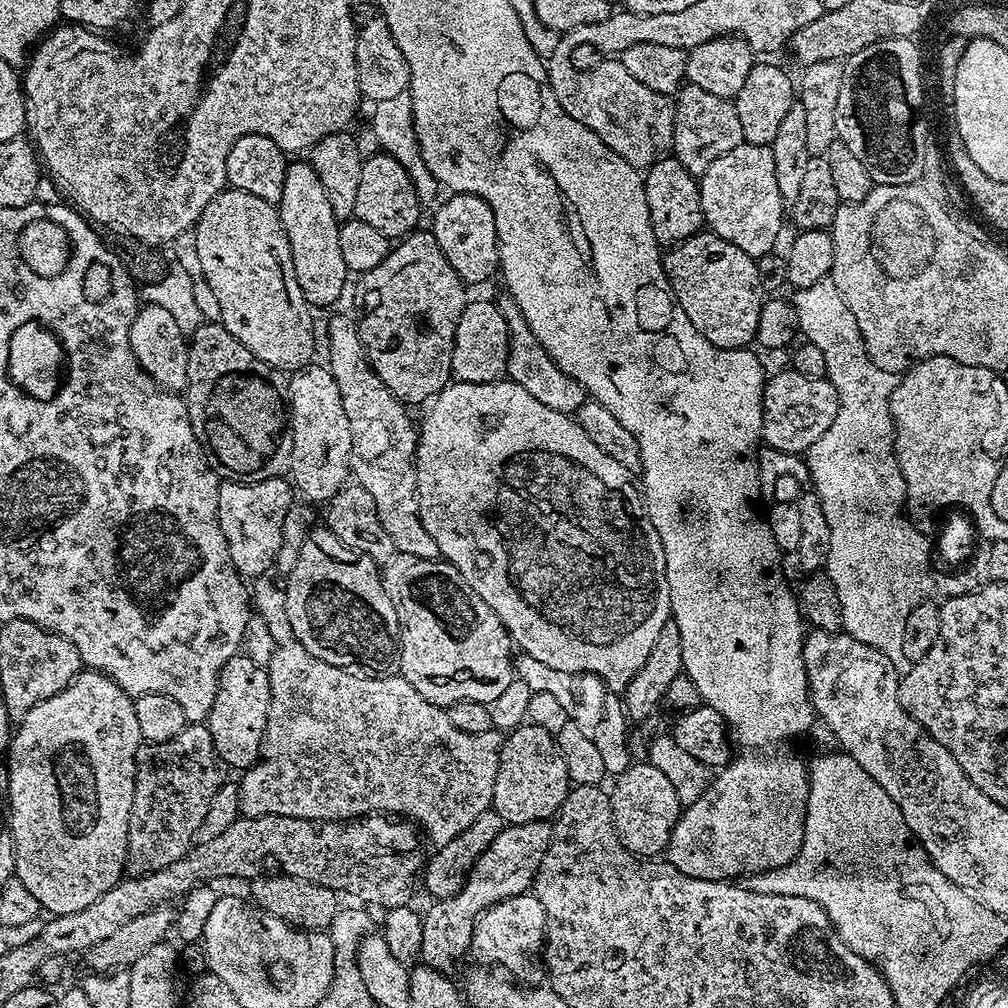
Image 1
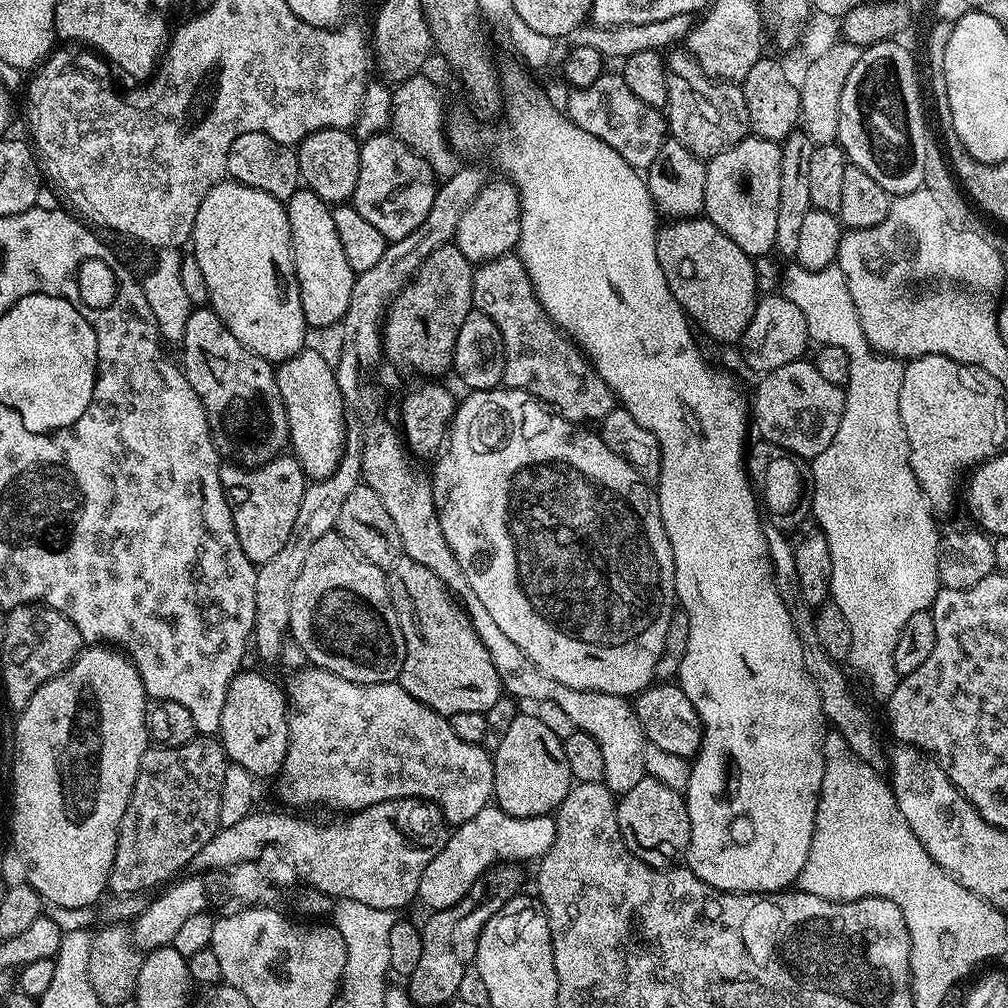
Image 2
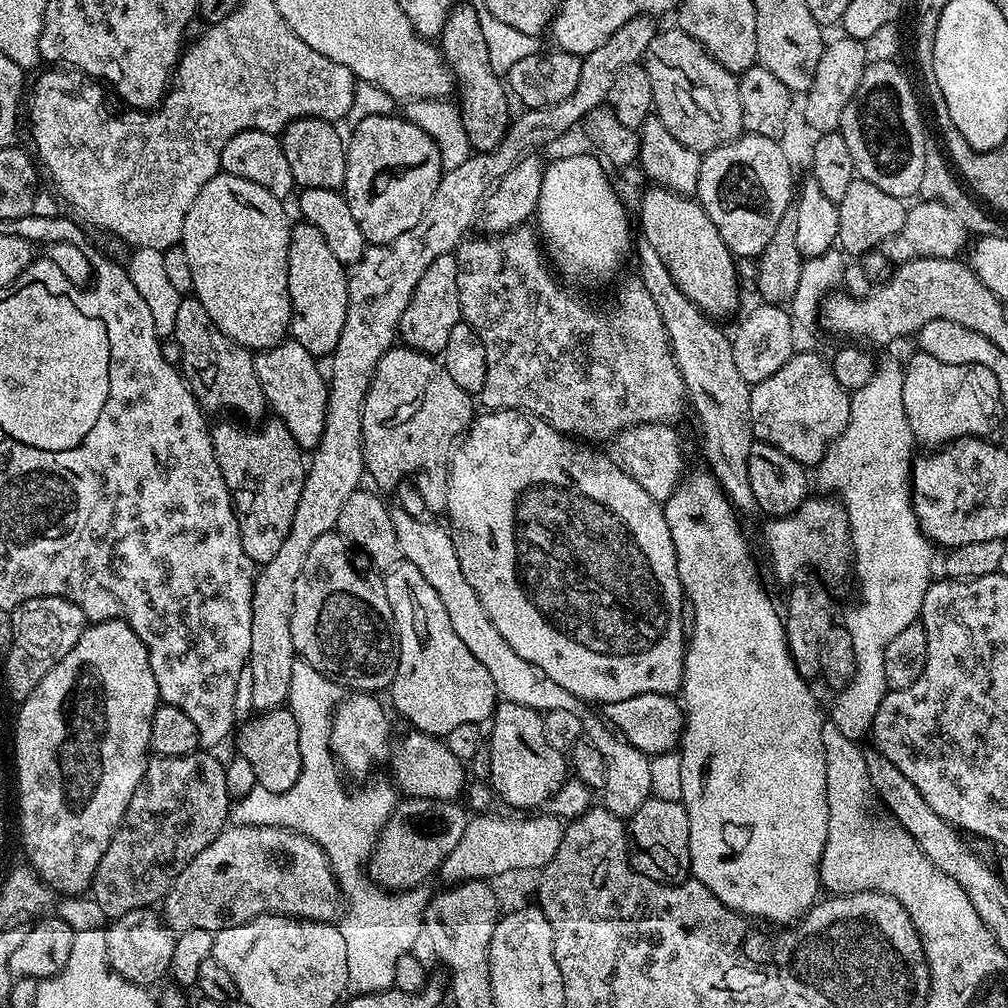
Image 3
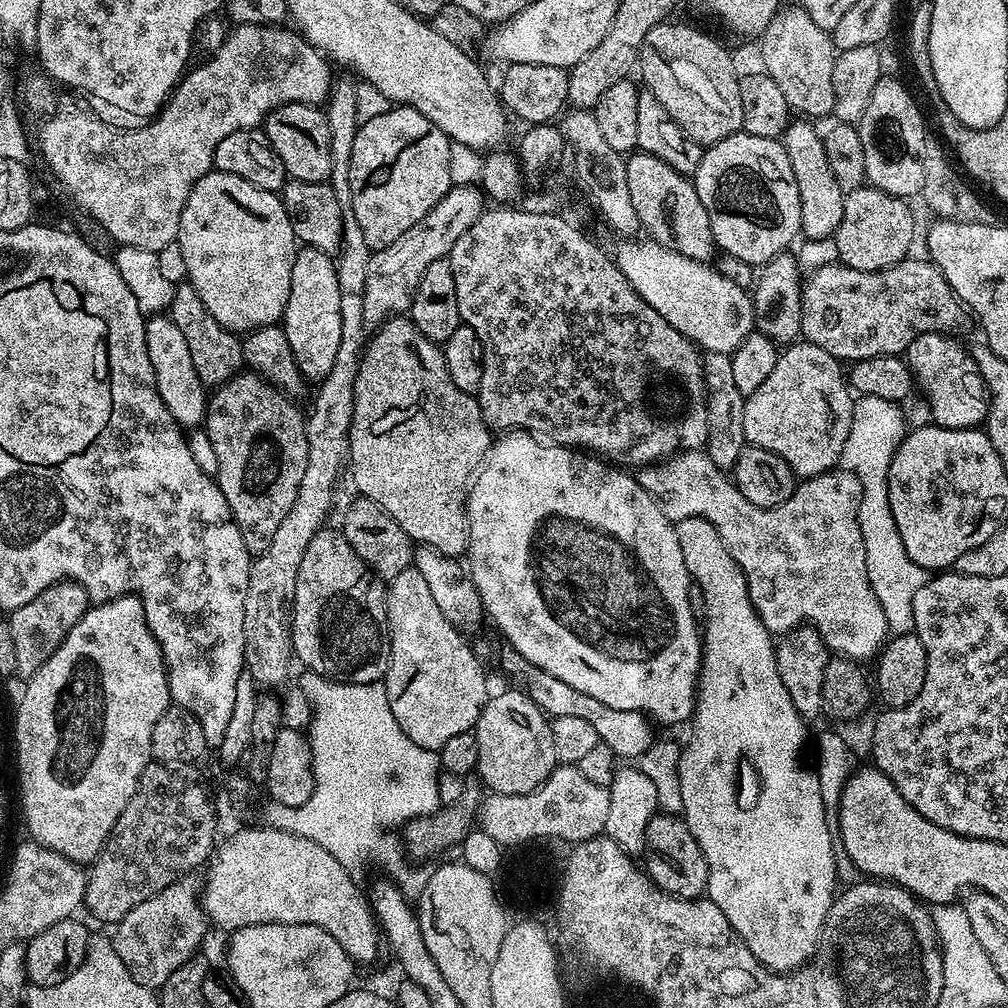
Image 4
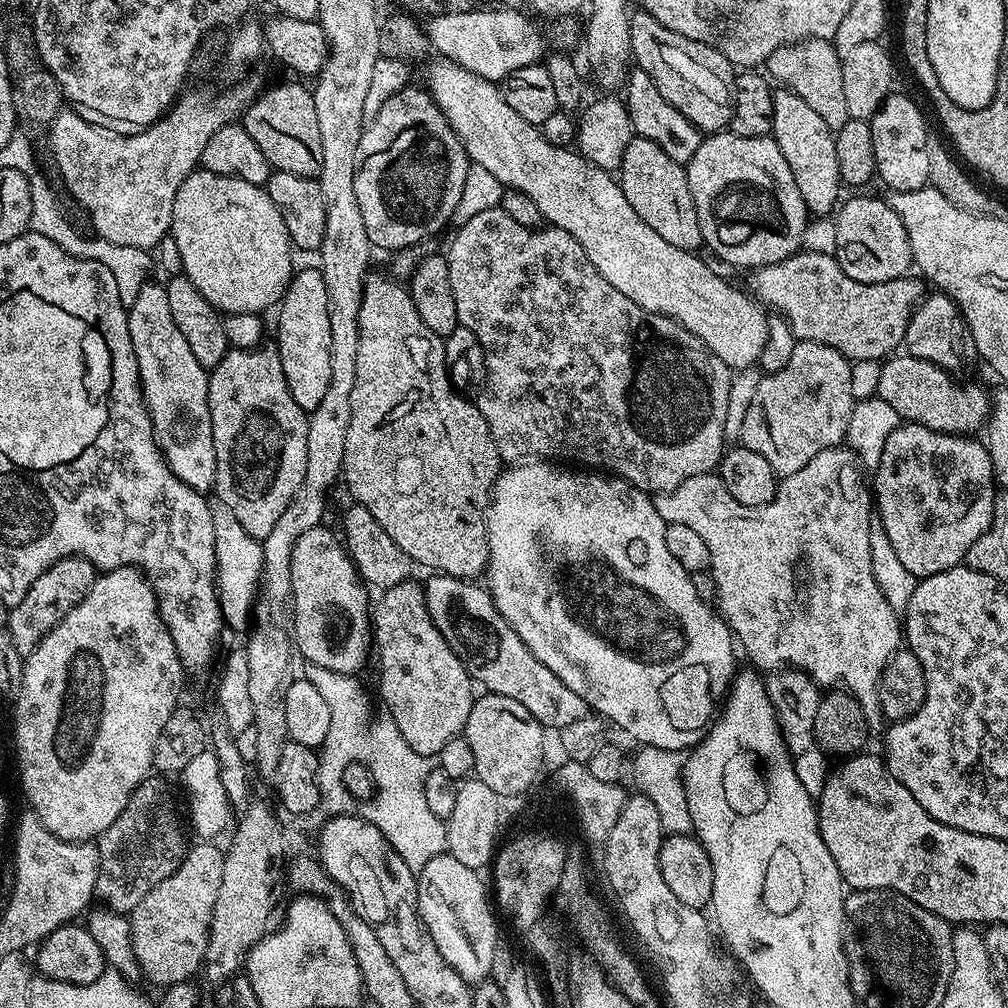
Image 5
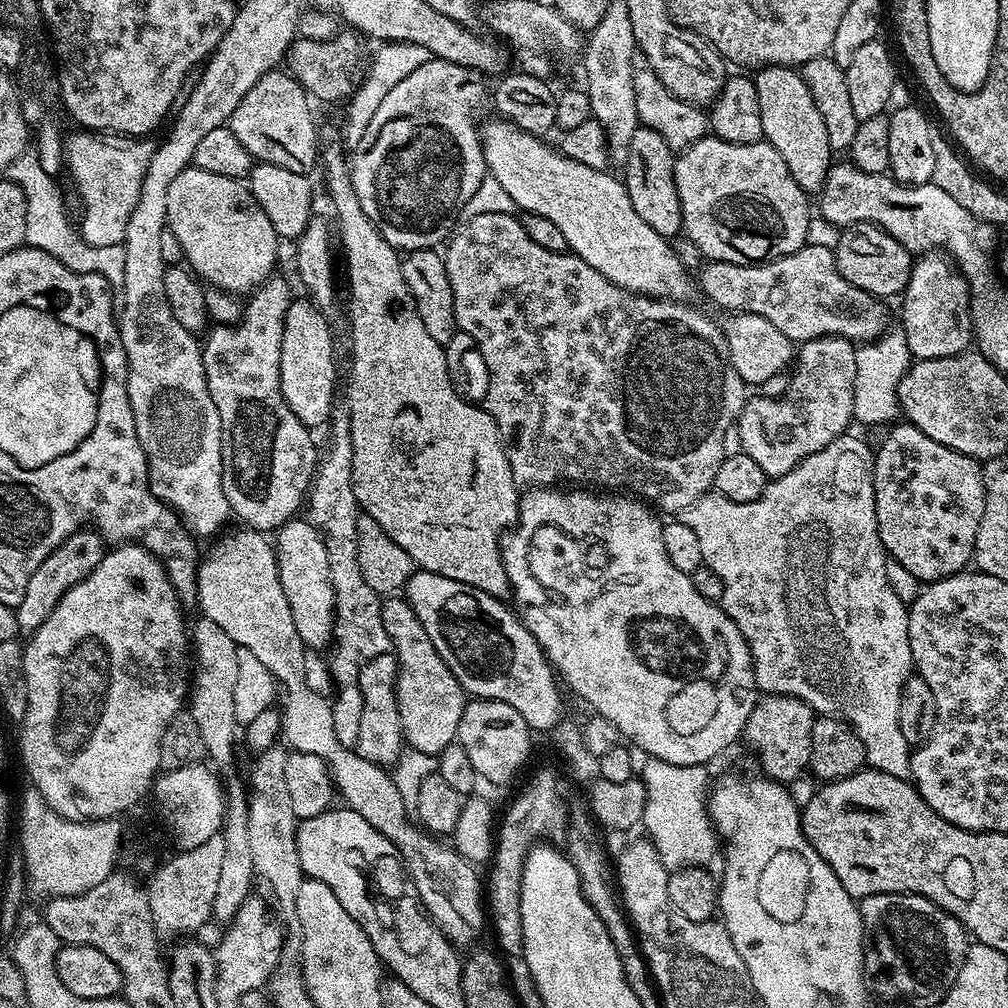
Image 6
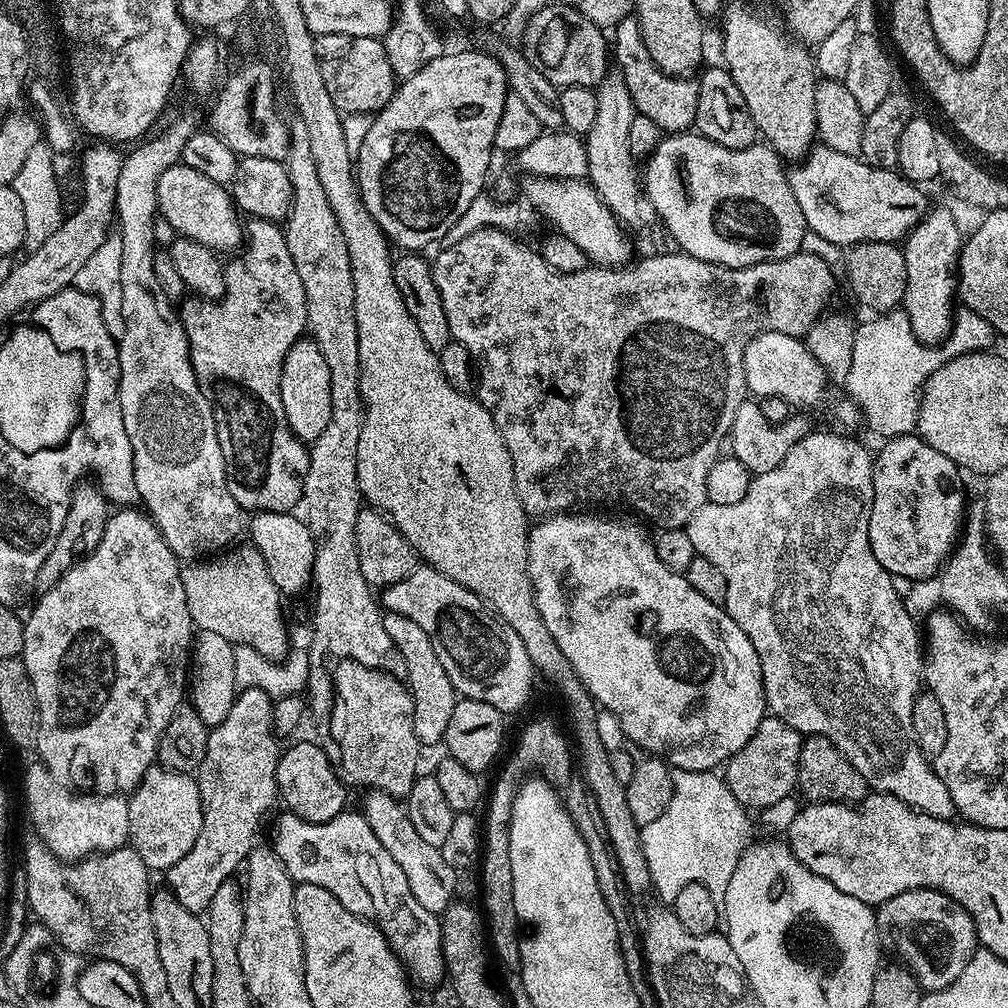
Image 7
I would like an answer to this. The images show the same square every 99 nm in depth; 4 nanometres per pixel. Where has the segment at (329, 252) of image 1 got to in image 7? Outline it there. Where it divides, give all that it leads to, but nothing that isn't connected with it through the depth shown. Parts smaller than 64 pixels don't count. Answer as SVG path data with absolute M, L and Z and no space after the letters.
M301 338L290 346L282 366L280 393L282 410L286 410L286 422L292 433L305 442L316 440L326 430L326 422L330 422L330 370L312 338Z

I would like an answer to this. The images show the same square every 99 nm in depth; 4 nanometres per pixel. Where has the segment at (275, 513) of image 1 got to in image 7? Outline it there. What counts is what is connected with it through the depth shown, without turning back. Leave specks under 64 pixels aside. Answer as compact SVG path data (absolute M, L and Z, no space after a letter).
M249 219L242 247L224 265L223 296L218 300L185 299L179 305L178 315L186 330L190 362L198 378L198 386L212 407L218 446L222 446L226 466L226 482L234 502L238 502L241 509L248 511L249 508L252 514L292 512L295 504L297 507L304 498L309 449L305 441L292 433L286 422L280 379L290 346L305 335L309 325L306 293L290 256L285 229L275 220Z

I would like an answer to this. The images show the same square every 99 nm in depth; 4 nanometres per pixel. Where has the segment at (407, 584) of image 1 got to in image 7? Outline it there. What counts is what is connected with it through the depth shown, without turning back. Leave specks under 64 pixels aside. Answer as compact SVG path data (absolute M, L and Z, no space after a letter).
M388 612L384 618L386 634L390 634L390 642L398 646L398 654L402 654L402 662L406 662L408 689L412 692L414 702L414 726L416 737L421 745L439 745L446 734L446 725L450 723L450 714L454 710L458 693L446 678L446 670L442 670L442 662L438 662L438 654L434 654L434 646L430 646L430 638L426 638L426 630L418 626L418 622L410 622L402 614Z

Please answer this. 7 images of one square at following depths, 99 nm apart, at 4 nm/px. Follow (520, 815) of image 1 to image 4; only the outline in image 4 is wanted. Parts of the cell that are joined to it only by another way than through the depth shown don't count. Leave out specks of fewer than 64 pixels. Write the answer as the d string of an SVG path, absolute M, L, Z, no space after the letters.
M523 690L489 695L474 731L478 738L476 772L489 793L524 795L534 791L558 764L549 717Z

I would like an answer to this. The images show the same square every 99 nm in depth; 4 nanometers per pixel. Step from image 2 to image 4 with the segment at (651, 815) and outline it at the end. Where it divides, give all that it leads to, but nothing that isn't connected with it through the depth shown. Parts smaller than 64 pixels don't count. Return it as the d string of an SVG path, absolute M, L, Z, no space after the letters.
M657 814L646 826L642 845L643 856L645 855L643 867L662 891L683 900L695 900L705 895L708 886L708 863L698 842L690 834L686 822L679 815L672 815L676 814Z

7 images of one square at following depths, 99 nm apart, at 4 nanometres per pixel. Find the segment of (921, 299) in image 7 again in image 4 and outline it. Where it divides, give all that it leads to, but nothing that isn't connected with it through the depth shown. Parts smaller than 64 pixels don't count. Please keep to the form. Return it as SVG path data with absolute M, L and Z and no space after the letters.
M927 332L921 336L916 336L914 342L910 342L908 351L906 353L906 361L909 370L912 372L912 379L915 387L920 390L921 394L928 399L928 408L932 411L931 423L937 428L980 428L988 419L988 405L990 403L988 399L988 387L984 381L984 375L980 373L980 367L976 365L976 359L973 358L971 351L966 347L963 348L958 341L955 340L955 335L945 334L943 332Z

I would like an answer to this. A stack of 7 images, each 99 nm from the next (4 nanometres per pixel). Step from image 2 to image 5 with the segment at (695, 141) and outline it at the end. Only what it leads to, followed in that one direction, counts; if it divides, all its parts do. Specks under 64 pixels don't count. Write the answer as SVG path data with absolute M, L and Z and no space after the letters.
M633 11L630 17L631 59L635 67L646 70L646 74L654 78L654 86L658 86L662 98L666 98L674 110L682 110L701 133L725 131L732 122L732 63L709 44L694 42L682 38L682 34L674 34L674 30L666 30L658 18L646 11Z

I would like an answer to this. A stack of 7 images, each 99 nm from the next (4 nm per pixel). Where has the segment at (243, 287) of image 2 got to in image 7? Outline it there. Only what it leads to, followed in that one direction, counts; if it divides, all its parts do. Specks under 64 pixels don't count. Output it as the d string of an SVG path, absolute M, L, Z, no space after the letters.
M182 162L170 166L162 178L158 178L158 212L179 235L202 242L202 246L217 254L235 253L246 236L241 213L232 203L231 191L218 182L210 182L210 178L198 174L198 170L190 170L190 166Z

